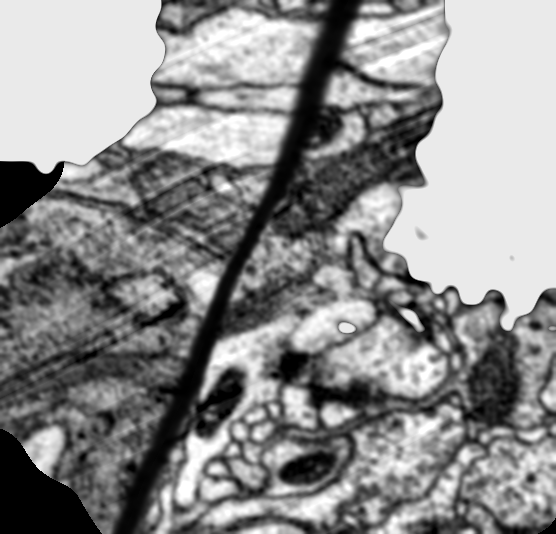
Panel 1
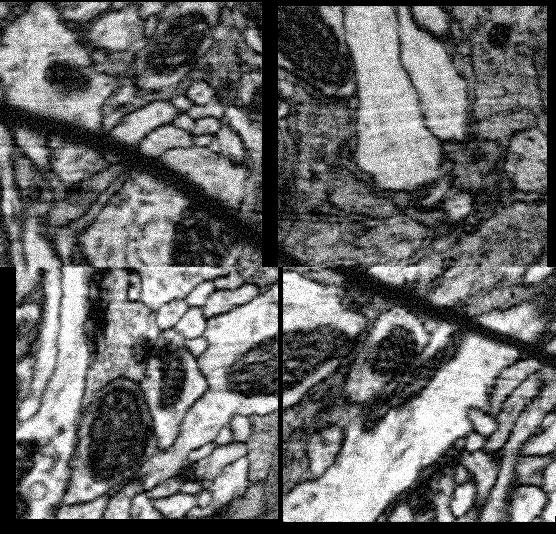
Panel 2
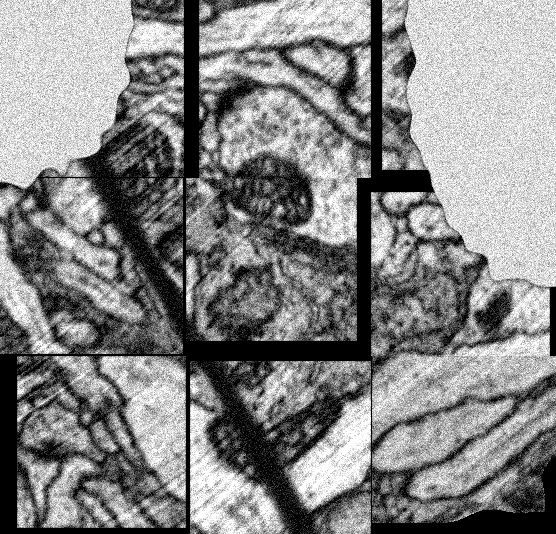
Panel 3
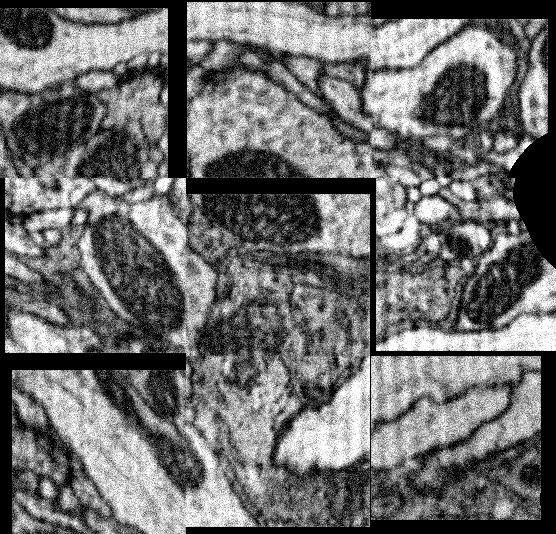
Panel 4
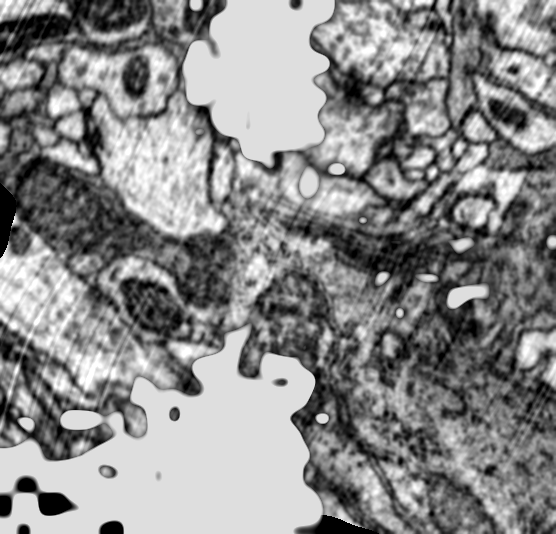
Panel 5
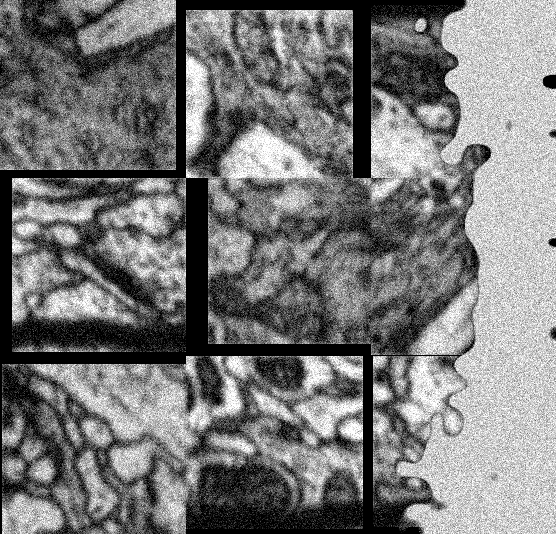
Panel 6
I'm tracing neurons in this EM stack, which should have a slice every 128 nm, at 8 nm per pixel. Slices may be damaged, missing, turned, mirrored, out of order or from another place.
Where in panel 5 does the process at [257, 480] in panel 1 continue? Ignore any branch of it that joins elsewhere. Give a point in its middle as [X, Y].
[467, 38]

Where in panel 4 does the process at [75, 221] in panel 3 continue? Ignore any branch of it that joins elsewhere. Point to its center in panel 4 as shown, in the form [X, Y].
[22, 196]

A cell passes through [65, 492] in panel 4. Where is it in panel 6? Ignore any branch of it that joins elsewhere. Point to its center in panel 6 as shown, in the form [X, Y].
[44, 471]

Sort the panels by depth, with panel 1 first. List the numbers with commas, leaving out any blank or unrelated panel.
1, 5, 6, 2, 4, 3

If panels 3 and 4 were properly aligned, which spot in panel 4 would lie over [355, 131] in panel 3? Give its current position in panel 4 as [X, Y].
[352, 133]

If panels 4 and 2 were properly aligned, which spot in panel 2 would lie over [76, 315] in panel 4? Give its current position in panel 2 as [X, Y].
[339, 425]

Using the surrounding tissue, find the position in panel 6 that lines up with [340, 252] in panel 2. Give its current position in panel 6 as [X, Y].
[340, 316]

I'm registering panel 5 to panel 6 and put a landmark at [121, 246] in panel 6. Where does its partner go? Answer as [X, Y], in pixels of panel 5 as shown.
[358, 18]

